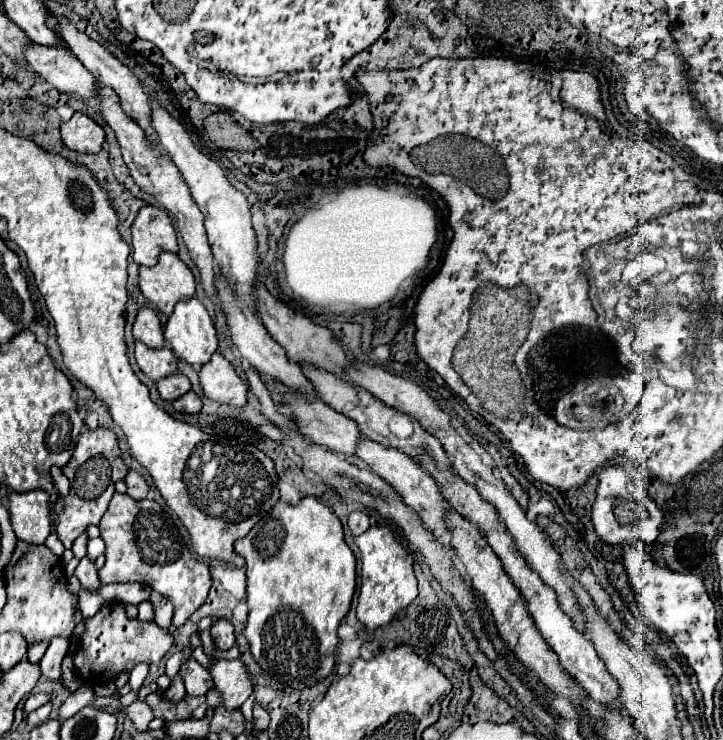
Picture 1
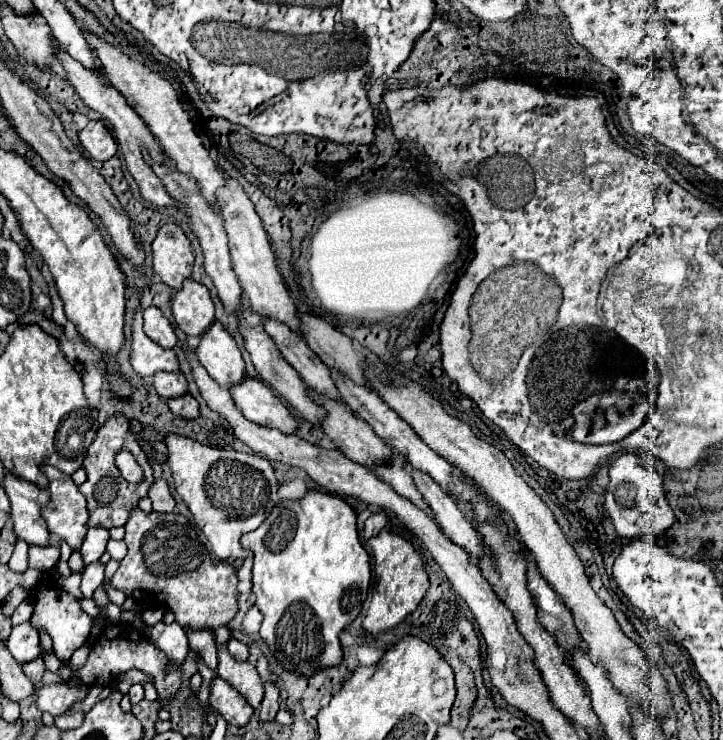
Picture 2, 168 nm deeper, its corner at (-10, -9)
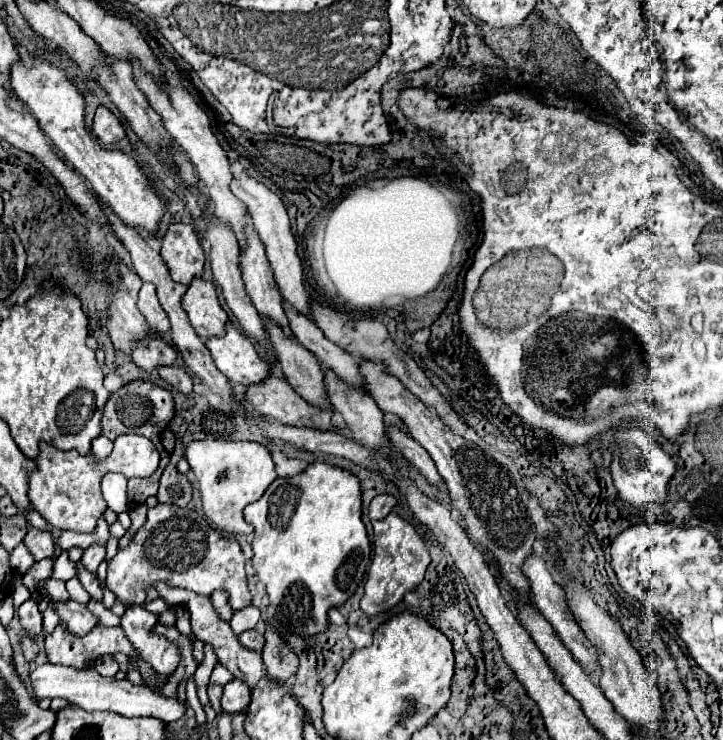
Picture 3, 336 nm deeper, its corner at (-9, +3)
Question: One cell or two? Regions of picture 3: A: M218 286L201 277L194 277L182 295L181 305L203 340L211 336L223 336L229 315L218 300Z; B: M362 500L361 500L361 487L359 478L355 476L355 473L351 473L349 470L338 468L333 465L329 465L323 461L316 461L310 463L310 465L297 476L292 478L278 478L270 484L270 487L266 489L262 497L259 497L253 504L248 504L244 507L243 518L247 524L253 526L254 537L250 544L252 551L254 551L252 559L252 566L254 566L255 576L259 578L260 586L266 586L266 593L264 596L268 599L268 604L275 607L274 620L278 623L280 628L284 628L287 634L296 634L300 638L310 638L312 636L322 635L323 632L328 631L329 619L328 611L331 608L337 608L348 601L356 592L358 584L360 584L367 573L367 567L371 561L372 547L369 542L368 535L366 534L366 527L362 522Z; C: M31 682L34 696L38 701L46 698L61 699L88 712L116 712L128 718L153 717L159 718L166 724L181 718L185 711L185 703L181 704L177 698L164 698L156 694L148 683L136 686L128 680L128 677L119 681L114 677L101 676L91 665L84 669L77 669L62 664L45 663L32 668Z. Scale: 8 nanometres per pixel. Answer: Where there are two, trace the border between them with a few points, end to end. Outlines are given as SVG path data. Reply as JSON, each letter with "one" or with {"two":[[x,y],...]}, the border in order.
{"A":"one","B":"one","C":"one"}

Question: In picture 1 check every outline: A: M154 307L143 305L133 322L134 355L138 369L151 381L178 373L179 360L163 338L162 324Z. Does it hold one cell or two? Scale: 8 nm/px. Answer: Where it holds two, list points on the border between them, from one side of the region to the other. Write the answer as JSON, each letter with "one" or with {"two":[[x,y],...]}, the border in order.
{"A":{"two":[[135,340],[139,340],[152,348],[166,345]]}}

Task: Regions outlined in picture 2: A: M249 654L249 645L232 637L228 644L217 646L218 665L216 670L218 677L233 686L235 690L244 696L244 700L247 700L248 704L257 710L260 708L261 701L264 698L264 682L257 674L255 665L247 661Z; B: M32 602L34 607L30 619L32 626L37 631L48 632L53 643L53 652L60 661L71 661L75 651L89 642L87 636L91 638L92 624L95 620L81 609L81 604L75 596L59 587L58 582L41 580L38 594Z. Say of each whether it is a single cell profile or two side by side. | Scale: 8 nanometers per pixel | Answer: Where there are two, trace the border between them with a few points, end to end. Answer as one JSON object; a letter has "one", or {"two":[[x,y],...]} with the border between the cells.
{"A":{"two":[[227,644],[227,651],[233,657],[246,661]]},"B":"one"}

